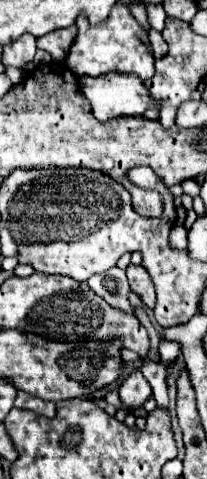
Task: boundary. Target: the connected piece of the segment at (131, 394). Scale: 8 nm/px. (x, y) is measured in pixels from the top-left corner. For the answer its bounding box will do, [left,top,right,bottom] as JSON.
[119,368,151,406]

